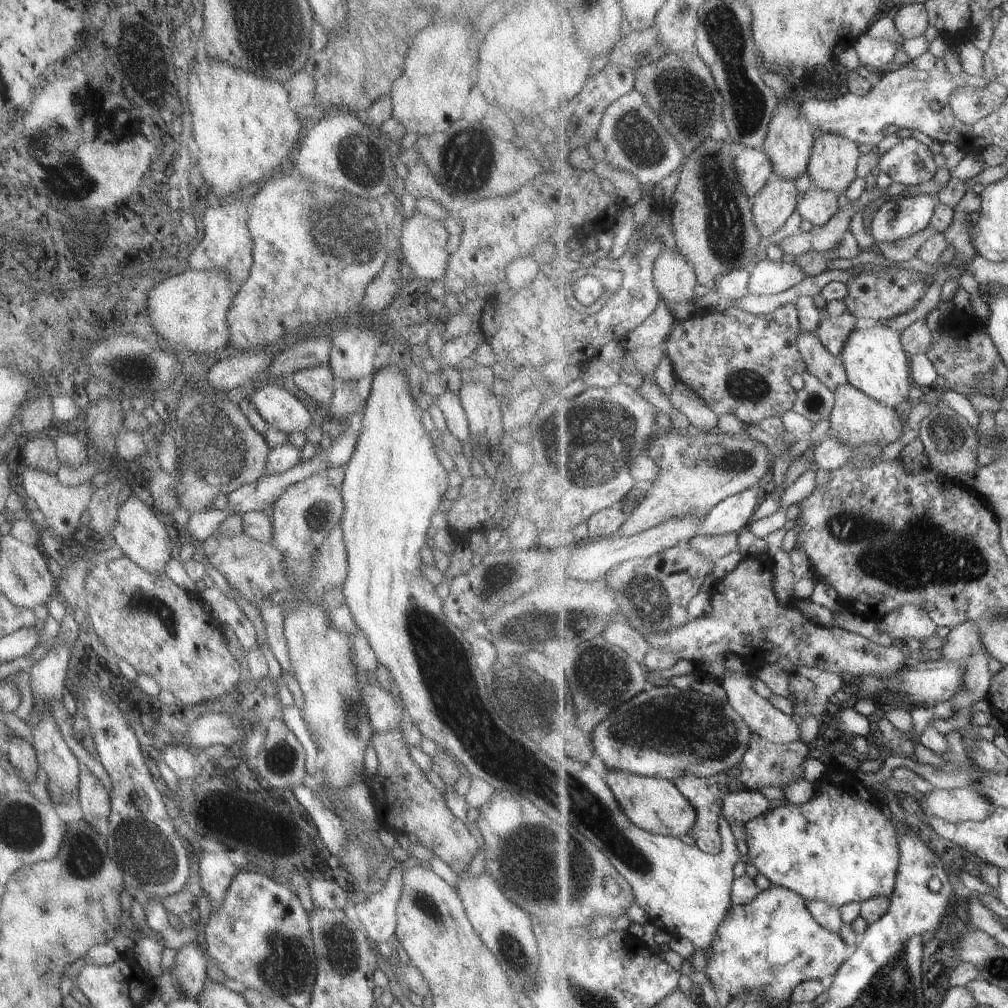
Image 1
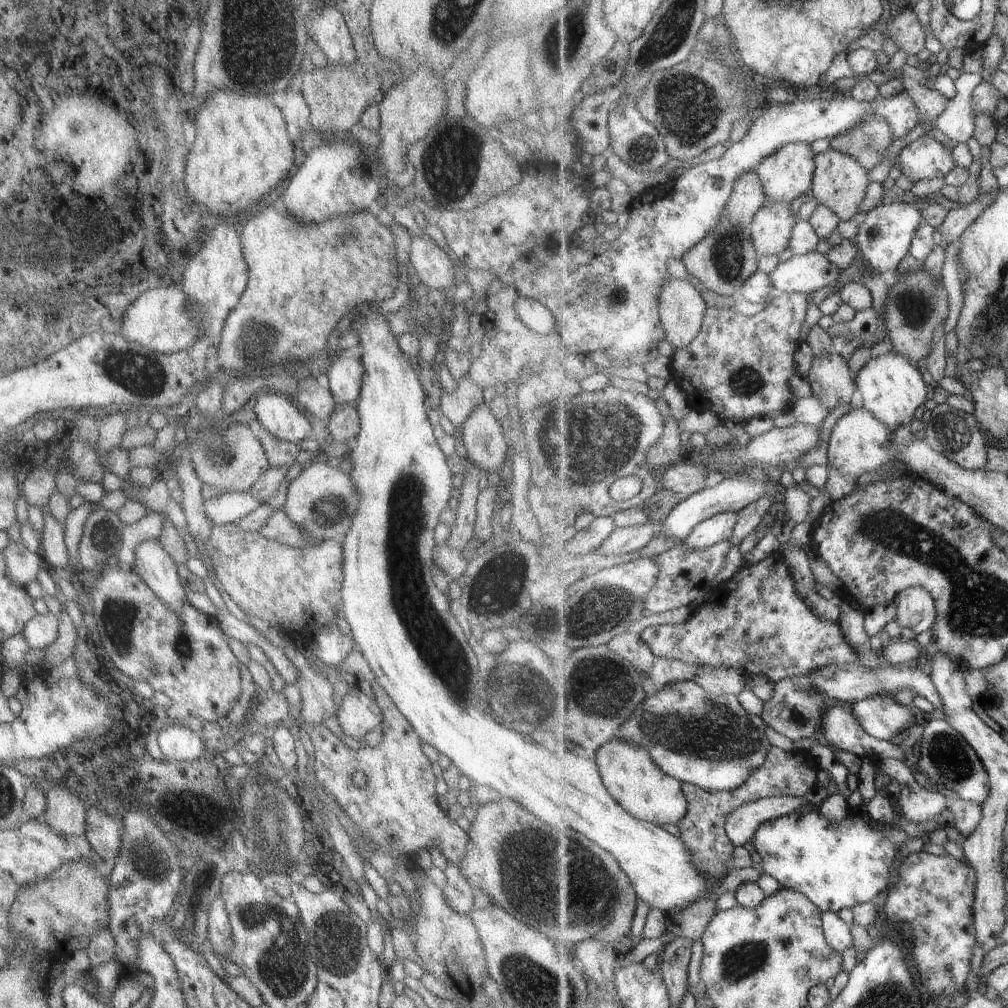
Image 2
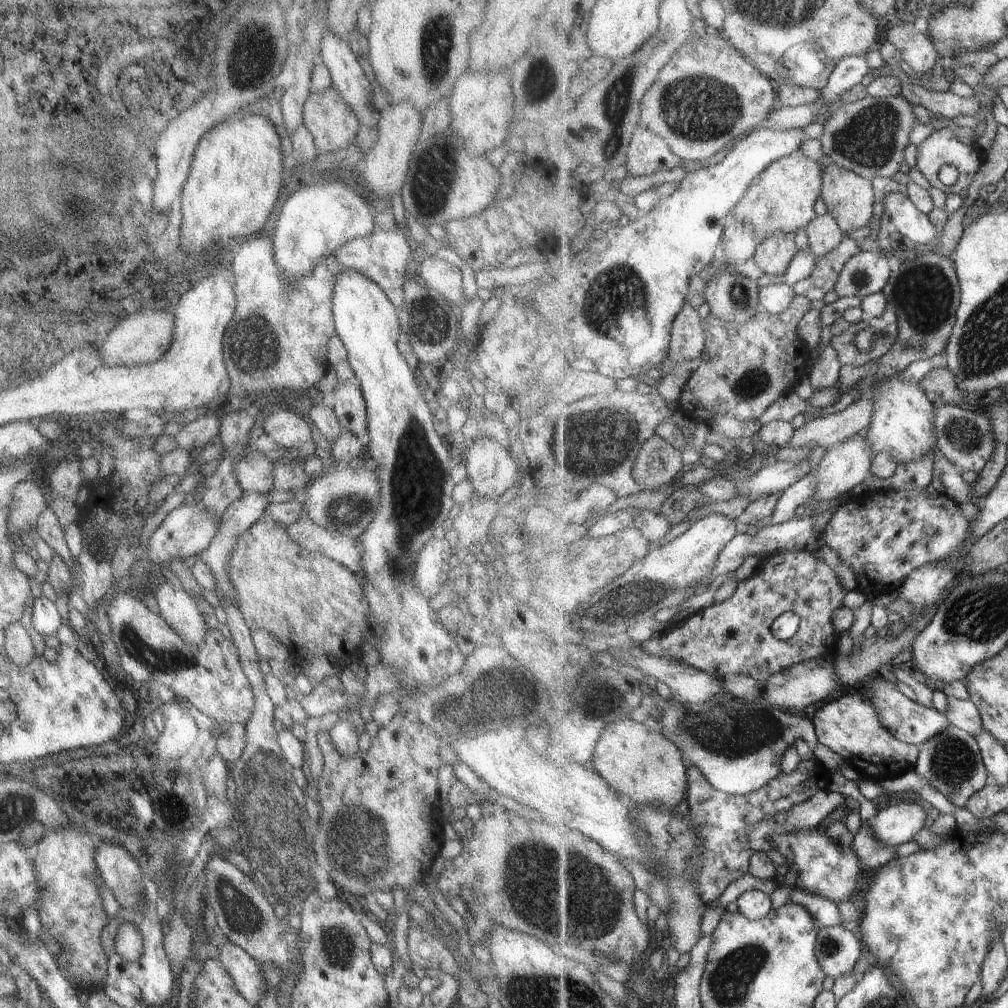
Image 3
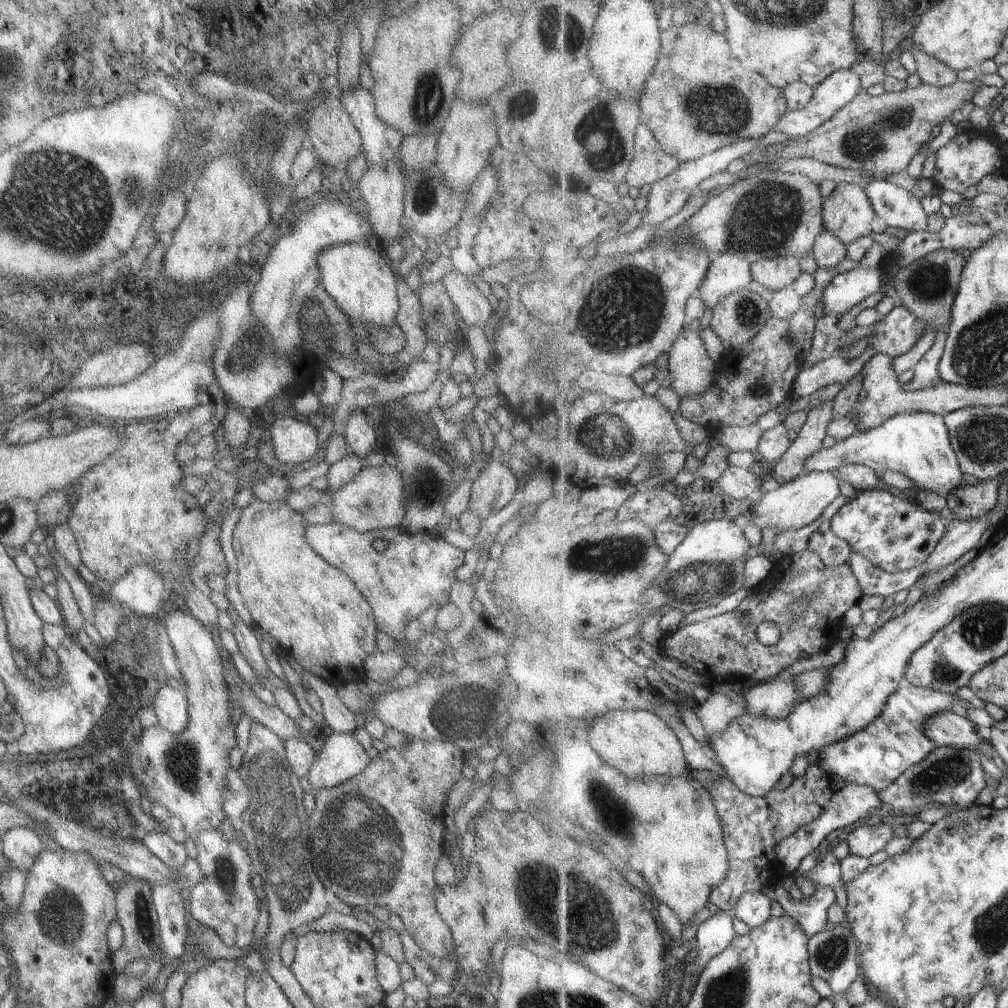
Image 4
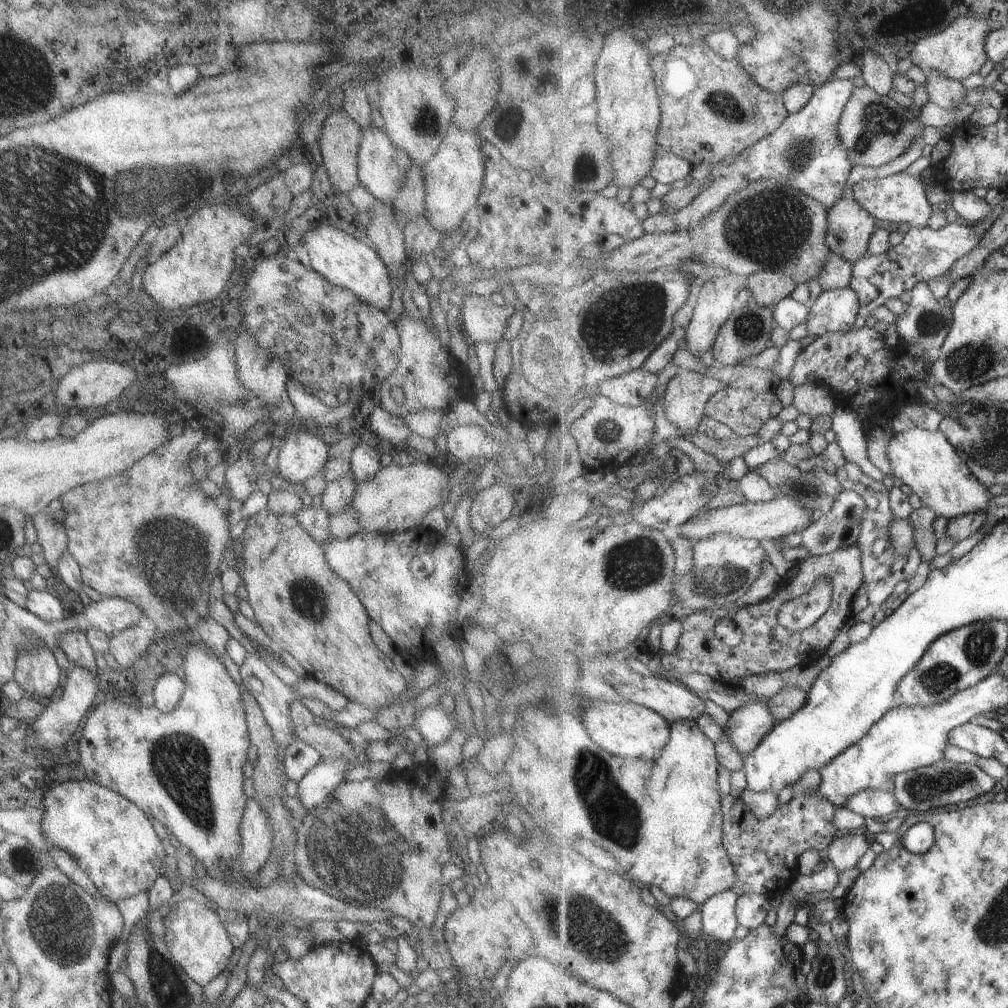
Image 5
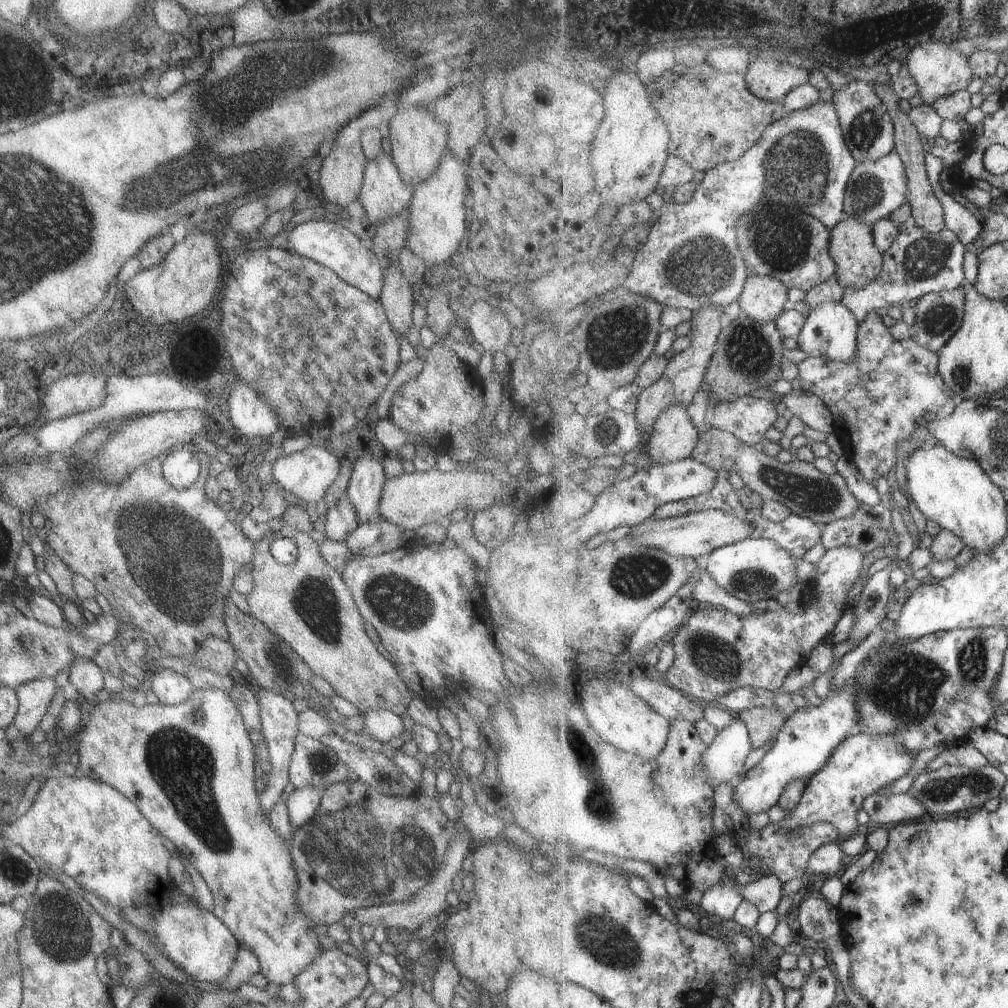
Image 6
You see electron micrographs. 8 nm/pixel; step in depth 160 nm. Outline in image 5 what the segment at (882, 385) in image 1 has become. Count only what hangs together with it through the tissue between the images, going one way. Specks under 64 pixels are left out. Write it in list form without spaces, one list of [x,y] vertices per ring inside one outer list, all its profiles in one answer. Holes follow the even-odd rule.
[[[911,425],[908,430],[893,433],[887,444],[887,456],[894,477],[899,478],[908,486],[920,498],[922,505],[933,508],[938,516],[945,516],[951,521],[951,518],[959,518],[965,514],[979,514],[989,508],[989,502],[993,496],[988,487],[969,470],[967,462],[959,456],[955,446],[949,442],[949,438],[939,428],[931,432]]]

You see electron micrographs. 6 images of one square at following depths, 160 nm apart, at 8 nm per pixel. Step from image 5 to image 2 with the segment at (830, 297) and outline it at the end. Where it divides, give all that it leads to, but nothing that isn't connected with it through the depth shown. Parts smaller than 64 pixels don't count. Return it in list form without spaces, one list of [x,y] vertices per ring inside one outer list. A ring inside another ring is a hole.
[[[907,203],[875,206],[867,213],[863,224],[859,227],[859,233],[855,236],[862,260],[872,272],[879,273],[880,276],[883,272],[895,271],[899,262],[907,256],[907,253],[909,254],[912,240],[923,221],[925,220],[922,211]]]

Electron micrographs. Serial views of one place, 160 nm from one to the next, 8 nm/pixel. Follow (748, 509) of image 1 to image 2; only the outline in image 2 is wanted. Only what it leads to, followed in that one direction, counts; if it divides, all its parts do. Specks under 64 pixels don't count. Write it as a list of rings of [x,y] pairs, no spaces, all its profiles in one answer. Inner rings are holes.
[[[719,513],[701,521],[684,540],[692,549],[708,549],[717,543],[730,540],[738,524],[738,514]]]

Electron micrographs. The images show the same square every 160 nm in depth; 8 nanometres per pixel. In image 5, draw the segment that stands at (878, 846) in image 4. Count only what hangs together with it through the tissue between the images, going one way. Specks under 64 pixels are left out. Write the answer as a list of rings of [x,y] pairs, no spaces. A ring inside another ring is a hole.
[[[851,830],[847,835],[835,839],[827,848],[827,862],[843,872],[857,866],[857,862],[870,849],[872,840],[862,830]]]

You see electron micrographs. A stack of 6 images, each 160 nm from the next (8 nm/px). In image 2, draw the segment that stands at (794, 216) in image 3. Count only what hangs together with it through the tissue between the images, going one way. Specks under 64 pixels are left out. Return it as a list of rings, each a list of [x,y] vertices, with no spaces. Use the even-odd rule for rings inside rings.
[[[796,142],[786,144],[781,150],[765,157],[758,166],[756,173],[760,176],[767,195],[767,204],[789,203],[795,198],[805,197],[812,190],[816,171],[816,154],[809,143]]]

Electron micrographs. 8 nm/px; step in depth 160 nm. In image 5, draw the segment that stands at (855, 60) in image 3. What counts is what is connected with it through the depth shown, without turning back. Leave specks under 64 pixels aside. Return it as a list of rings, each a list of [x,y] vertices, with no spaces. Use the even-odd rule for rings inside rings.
[[[835,79],[817,87],[811,101],[800,112],[791,113],[774,134],[745,150],[729,166],[725,164],[714,167],[707,176],[710,180],[707,188],[687,206],[675,213],[644,216],[645,233],[675,234],[679,230],[693,230],[707,216],[717,212],[729,196],[761,178],[773,178],[777,182],[789,184],[791,188],[795,186],[795,190],[801,190],[807,196],[819,200],[829,211],[829,208],[839,204],[843,196],[848,194],[849,174],[855,168],[839,138],[842,127],[839,120],[854,91],[855,84],[851,79]]]

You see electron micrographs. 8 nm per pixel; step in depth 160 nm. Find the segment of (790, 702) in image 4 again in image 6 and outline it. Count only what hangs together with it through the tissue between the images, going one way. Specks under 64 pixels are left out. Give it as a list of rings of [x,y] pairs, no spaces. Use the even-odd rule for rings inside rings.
[[[733,720],[727,728],[719,731],[715,742],[712,745],[708,745],[703,755],[703,762],[705,763],[708,779],[712,786],[719,786],[721,782],[736,783],[736,780],[740,776],[739,774],[745,768],[747,756],[751,754],[751,750],[753,749],[749,731],[744,721]]]

